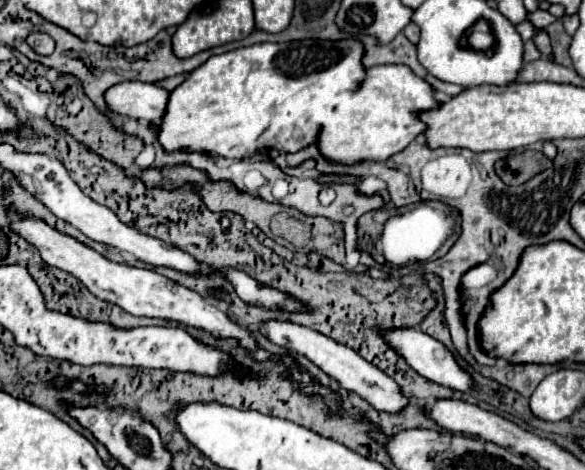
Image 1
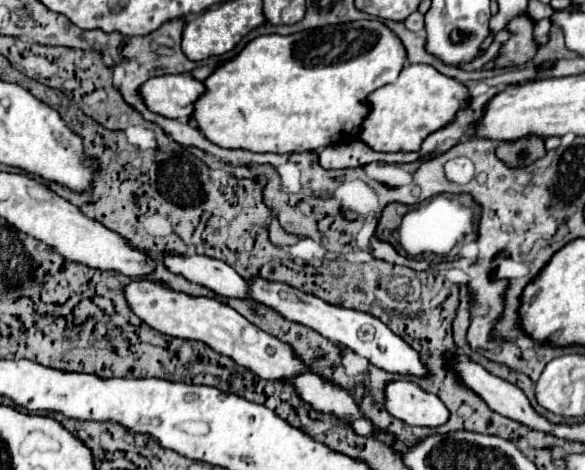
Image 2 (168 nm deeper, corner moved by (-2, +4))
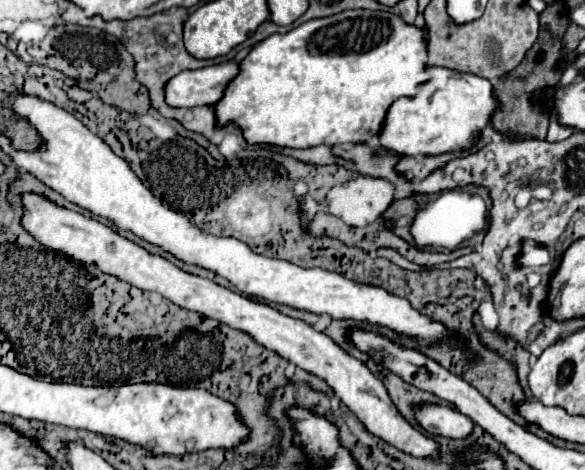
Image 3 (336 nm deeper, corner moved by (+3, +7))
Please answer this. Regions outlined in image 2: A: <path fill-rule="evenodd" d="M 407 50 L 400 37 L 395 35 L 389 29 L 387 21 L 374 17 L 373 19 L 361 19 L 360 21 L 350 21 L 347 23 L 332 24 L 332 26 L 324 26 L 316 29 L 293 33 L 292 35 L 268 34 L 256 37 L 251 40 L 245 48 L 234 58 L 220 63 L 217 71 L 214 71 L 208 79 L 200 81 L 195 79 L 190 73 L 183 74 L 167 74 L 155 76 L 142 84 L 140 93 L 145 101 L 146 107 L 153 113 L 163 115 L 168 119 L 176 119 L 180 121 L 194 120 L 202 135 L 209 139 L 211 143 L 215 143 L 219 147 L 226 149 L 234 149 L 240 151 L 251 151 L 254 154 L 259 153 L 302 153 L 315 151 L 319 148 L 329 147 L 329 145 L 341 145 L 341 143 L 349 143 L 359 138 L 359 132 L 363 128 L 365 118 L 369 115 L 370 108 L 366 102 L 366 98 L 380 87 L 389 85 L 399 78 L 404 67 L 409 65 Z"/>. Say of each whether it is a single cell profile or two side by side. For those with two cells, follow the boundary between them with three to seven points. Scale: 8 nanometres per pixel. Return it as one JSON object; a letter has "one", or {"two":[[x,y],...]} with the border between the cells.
{"A":{"two":[[204,81],[205,91],[195,101],[191,118]]}}

